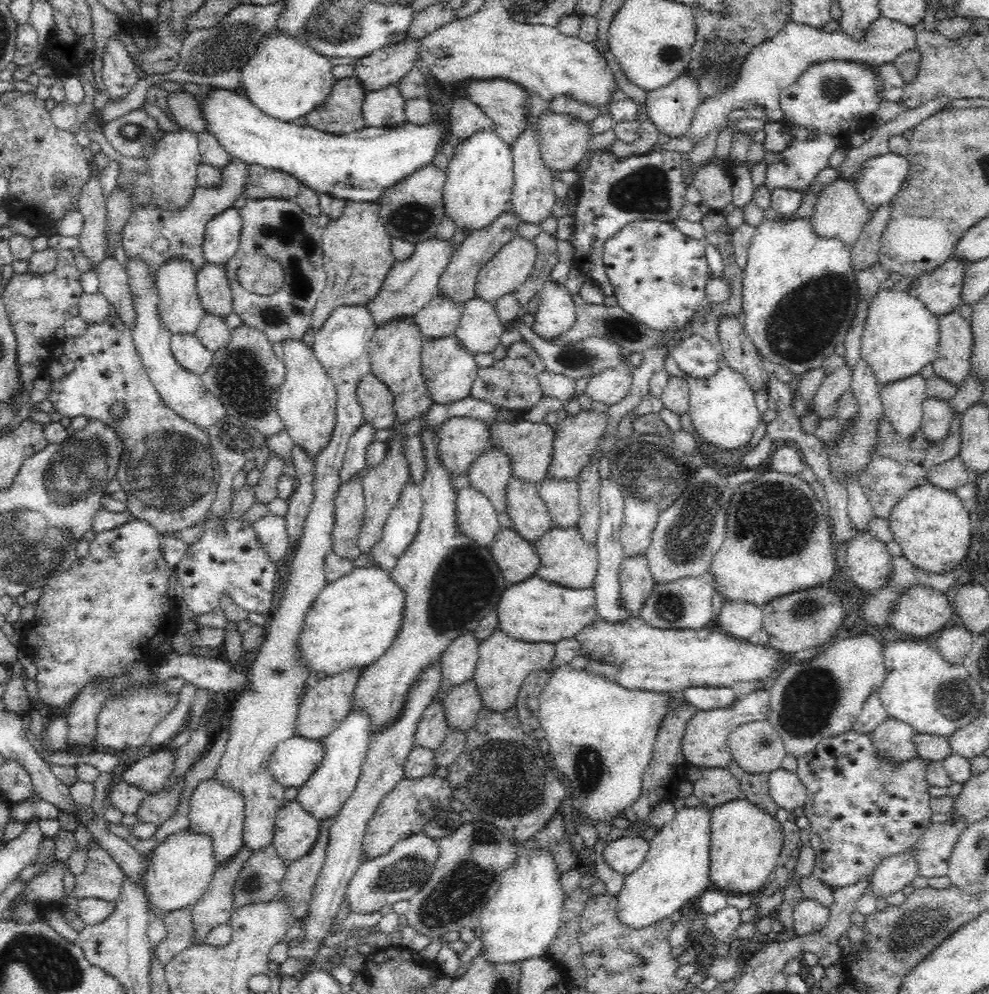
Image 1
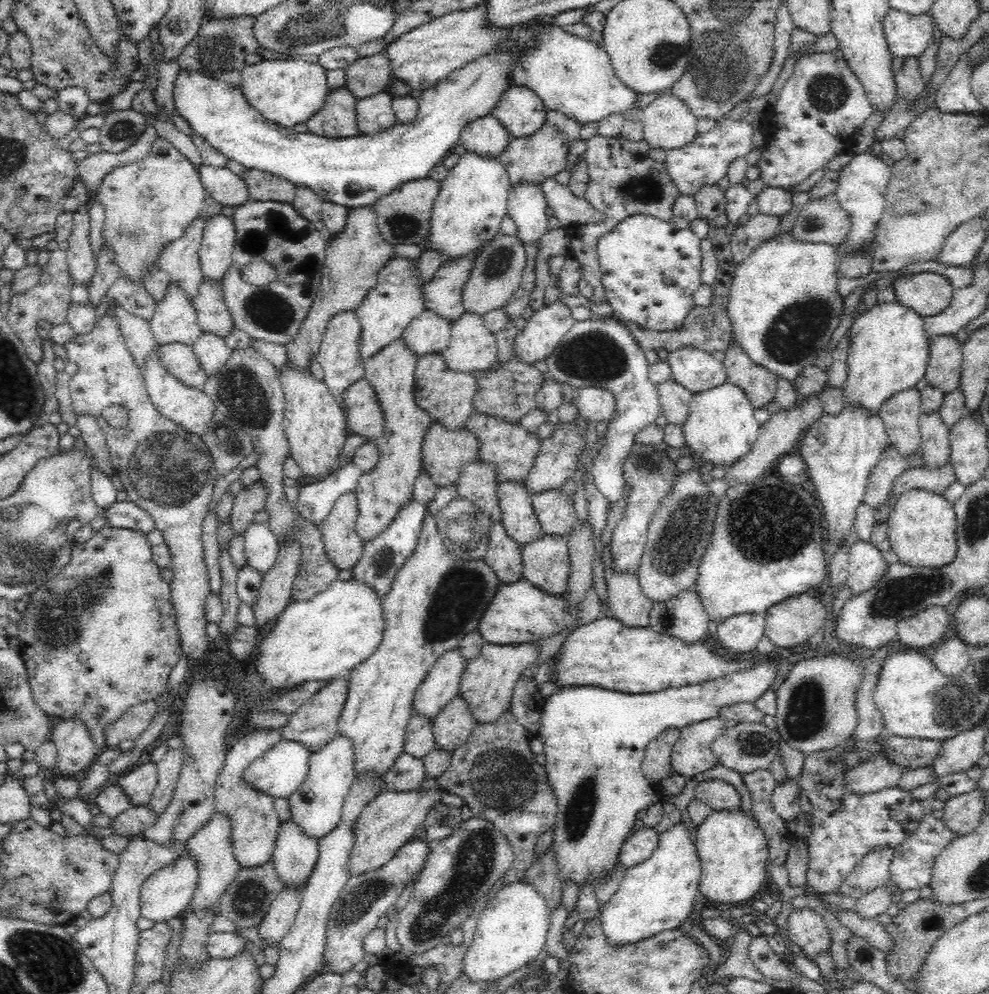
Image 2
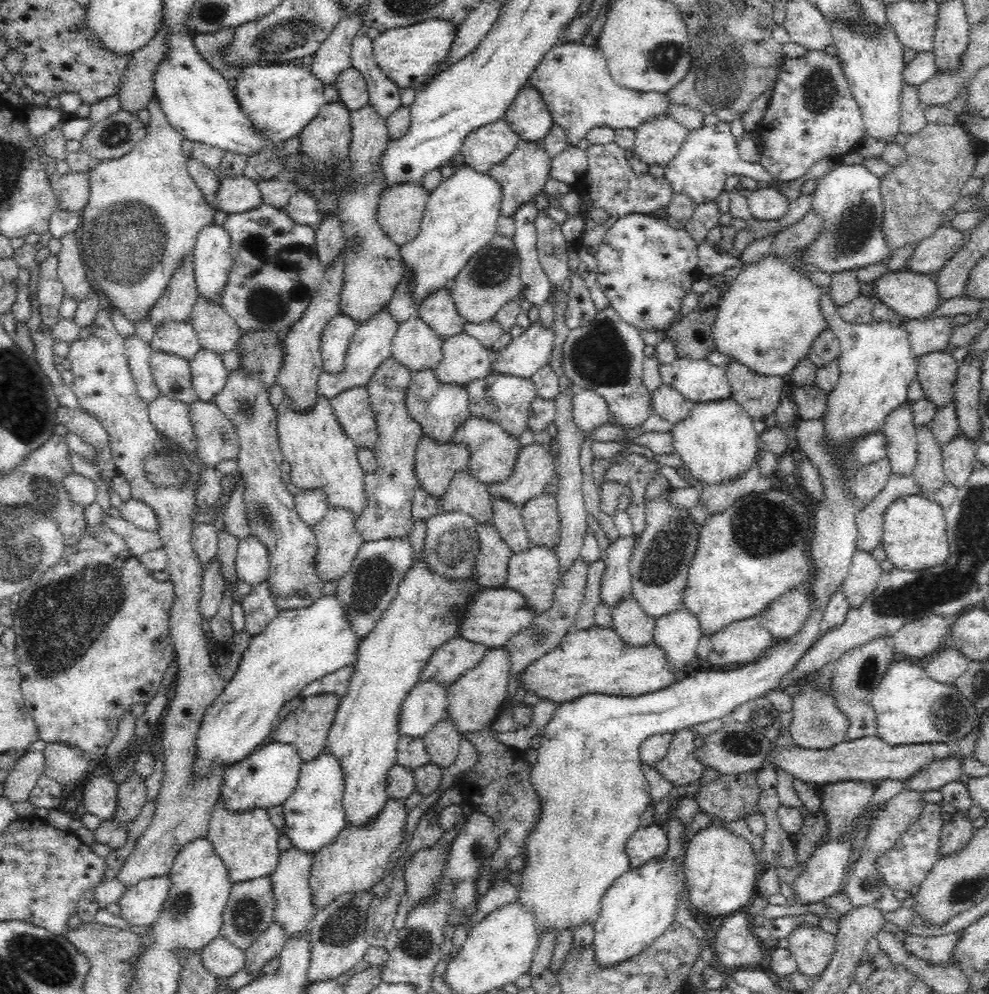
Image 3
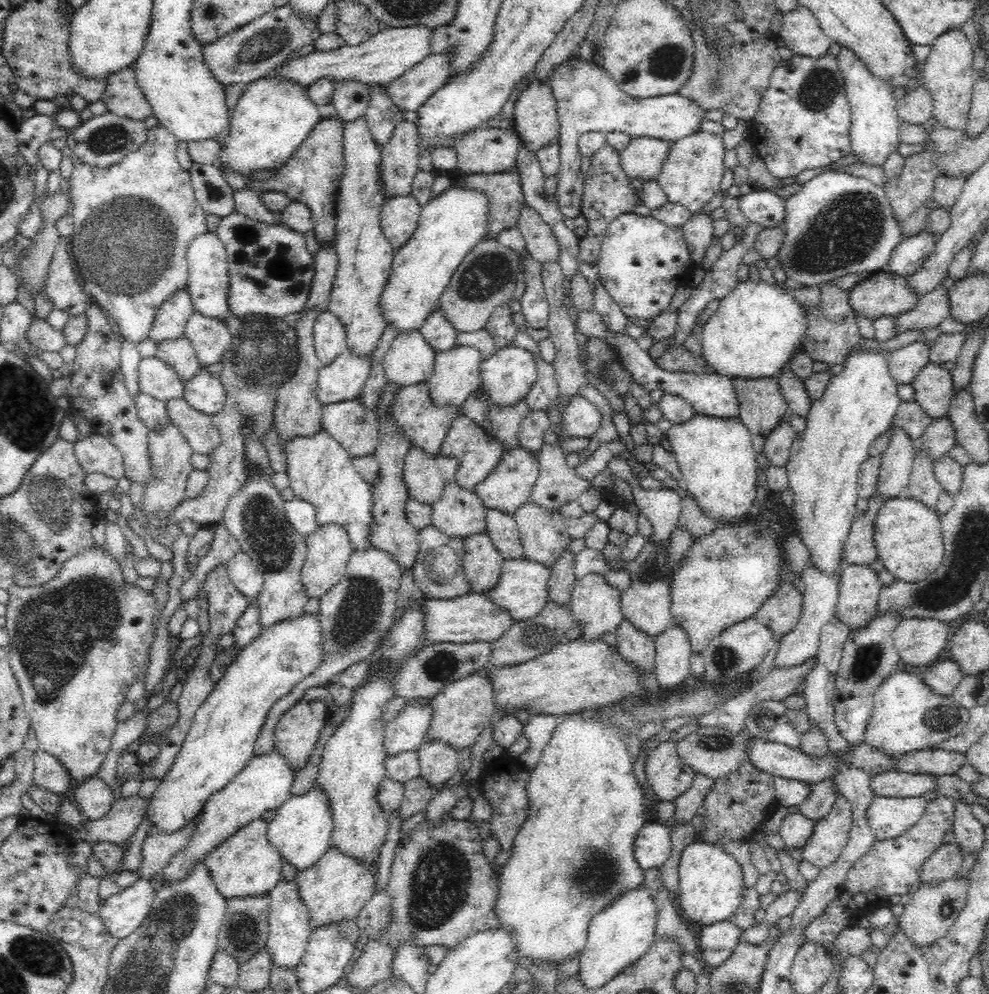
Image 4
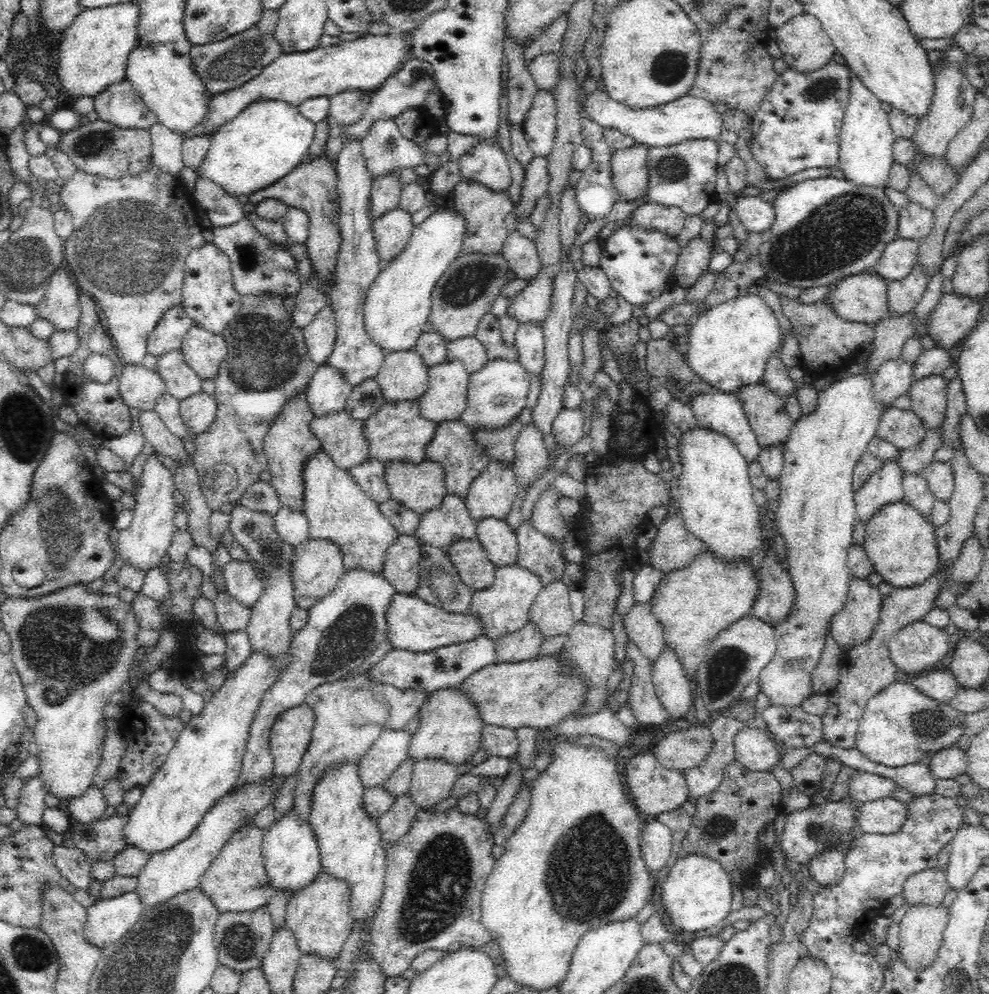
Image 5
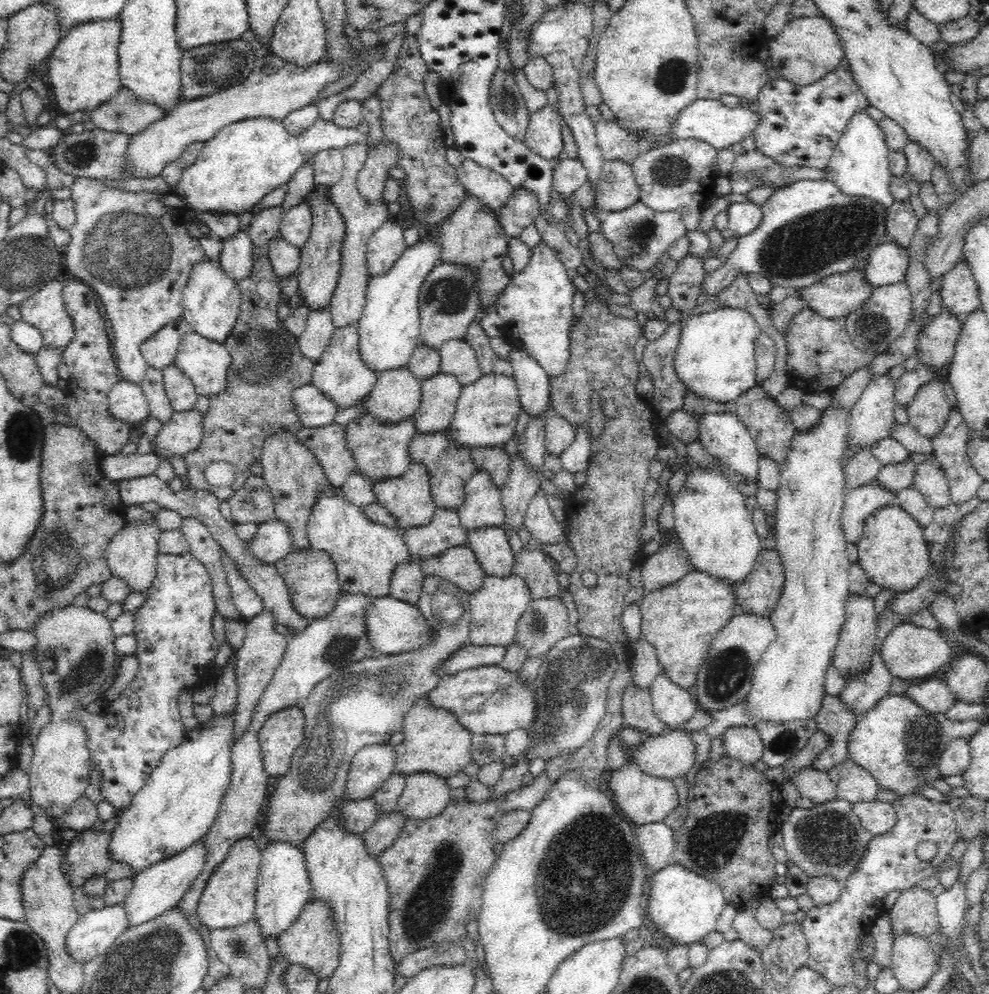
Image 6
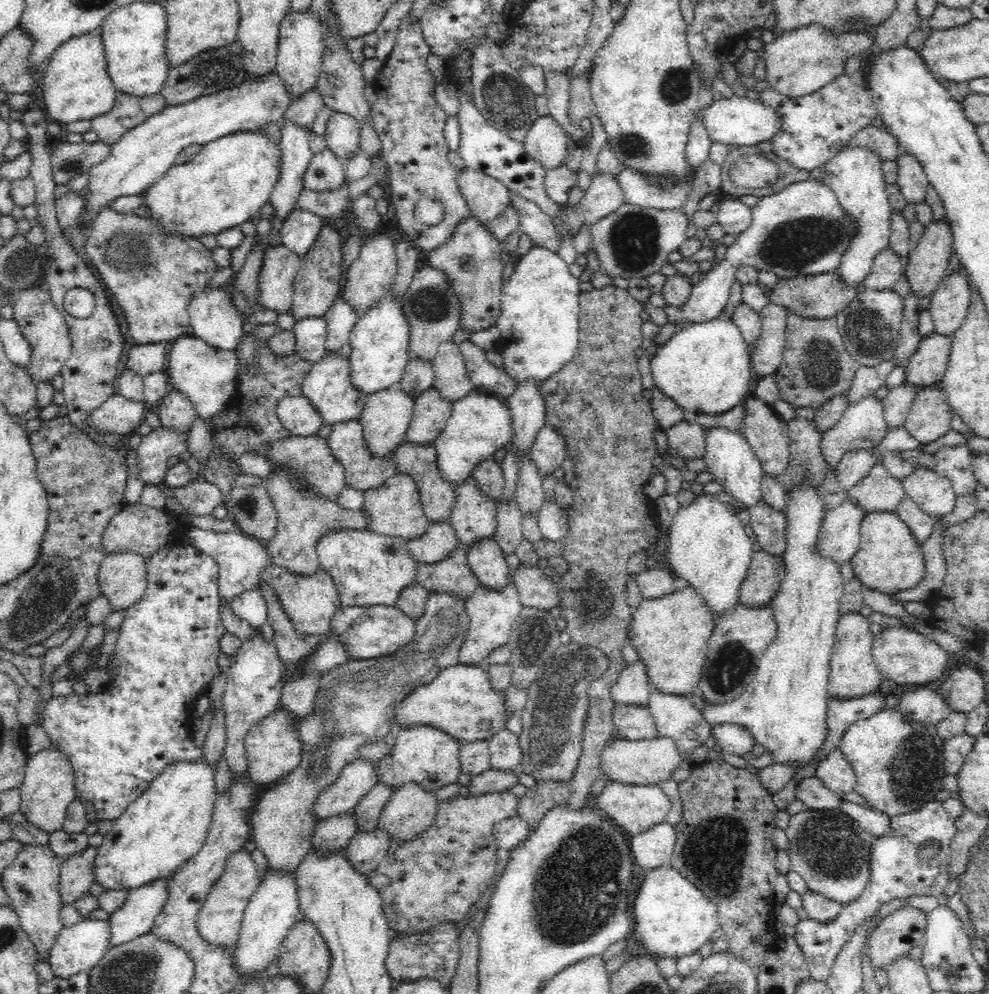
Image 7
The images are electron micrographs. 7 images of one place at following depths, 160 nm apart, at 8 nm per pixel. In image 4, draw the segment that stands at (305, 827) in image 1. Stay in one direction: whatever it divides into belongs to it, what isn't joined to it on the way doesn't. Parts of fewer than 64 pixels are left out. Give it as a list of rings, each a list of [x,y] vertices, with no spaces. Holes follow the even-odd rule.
[[[282,876],[276,882],[276,886],[267,892],[271,898],[271,905],[268,924],[269,935],[265,947],[272,954],[273,964],[288,969],[295,969],[300,964],[312,930],[310,928],[309,910],[304,902],[301,901],[296,879],[296,876],[292,880],[285,879]]]

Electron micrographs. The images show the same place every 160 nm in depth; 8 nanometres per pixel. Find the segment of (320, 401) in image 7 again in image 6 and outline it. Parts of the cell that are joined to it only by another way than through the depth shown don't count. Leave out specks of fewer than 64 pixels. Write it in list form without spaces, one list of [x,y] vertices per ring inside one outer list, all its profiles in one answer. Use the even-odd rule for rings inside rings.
[[[346,324],[346,326],[335,327],[333,330],[330,346],[315,363],[311,382],[327,394],[338,408],[346,408],[360,402],[364,396],[368,396],[376,384],[377,376],[378,373],[374,372],[360,357],[358,325]]]

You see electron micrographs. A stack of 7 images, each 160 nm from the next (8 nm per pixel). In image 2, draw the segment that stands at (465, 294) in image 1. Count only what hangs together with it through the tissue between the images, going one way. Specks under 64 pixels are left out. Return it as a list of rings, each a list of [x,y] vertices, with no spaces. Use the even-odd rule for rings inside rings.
[[[480,250],[443,264],[432,280],[424,285],[425,308],[448,320],[455,321],[460,318],[465,310],[462,291],[472,276],[478,254]]]

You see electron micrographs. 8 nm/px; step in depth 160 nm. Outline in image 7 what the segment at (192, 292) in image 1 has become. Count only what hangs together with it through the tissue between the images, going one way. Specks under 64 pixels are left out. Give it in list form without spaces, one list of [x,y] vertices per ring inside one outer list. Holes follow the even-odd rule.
[[[169,384],[168,394],[158,404],[157,414],[161,426],[184,432],[192,426],[197,412],[192,401]]]

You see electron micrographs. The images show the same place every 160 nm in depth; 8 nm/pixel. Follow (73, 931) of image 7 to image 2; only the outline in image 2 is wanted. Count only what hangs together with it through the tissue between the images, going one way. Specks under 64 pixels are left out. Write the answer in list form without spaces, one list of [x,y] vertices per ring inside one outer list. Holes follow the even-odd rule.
[[[187,851],[182,856],[178,856],[172,864],[150,874],[141,886],[139,896],[141,916],[149,918],[155,923],[178,917],[188,908],[192,900],[198,884],[198,875],[197,860]]]

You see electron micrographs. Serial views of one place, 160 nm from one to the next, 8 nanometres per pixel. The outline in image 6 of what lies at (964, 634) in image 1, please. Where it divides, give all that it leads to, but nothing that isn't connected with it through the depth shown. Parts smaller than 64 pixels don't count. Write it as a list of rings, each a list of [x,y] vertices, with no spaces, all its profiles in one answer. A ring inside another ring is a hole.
[[[928,678],[925,682],[912,684],[905,692],[916,705],[928,713],[946,713],[956,702],[956,696],[944,680]]]

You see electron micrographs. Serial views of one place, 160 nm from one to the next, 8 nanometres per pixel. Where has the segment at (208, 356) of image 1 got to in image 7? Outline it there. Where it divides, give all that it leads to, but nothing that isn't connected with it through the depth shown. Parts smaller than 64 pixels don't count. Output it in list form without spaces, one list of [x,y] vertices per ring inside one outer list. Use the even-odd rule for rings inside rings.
[[[120,393],[112,394],[91,412],[89,426],[97,432],[128,434],[144,421],[146,402],[128,400]]]

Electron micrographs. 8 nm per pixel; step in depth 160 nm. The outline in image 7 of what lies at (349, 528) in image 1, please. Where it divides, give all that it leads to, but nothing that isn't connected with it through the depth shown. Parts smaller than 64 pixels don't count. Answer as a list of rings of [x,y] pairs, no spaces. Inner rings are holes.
[[[272,564],[260,573],[260,580],[267,582],[275,590],[283,609],[291,618],[293,627],[300,634],[312,634],[316,637],[331,628],[332,617],[341,607],[341,602],[336,583],[321,566],[318,566],[314,574],[304,576]]]

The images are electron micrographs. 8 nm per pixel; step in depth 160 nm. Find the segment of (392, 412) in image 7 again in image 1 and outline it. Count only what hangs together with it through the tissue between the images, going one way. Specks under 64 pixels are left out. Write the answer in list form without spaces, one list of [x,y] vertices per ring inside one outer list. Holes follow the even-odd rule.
[[[439,291],[424,308],[415,314],[417,327],[425,338],[445,338],[455,334],[460,319],[462,302],[454,302]]]

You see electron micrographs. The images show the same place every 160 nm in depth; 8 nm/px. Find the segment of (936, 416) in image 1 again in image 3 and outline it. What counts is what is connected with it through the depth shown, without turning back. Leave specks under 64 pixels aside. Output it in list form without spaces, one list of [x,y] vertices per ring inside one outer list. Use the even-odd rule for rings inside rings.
[[[929,424],[917,428],[916,434],[917,463],[913,474],[926,495],[938,490],[947,482],[942,458],[943,445],[938,444]]]

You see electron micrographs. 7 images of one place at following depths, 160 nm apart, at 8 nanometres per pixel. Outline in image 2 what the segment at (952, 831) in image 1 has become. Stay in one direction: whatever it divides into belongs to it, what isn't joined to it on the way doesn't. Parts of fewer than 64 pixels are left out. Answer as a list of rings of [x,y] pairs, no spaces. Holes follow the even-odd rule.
[[[930,810],[924,811],[924,818],[920,822],[920,828],[910,837],[906,838],[900,846],[894,849],[894,854],[889,866],[891,880],[896,883],[899,890],[919,890],[929,885],[932,878],[933,866],[936,857],[956,838],[944,820],[936,820]]]

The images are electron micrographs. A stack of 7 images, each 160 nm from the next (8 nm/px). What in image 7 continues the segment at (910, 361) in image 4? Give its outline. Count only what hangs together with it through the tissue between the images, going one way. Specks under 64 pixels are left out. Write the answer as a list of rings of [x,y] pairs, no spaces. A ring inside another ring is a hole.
[[[874,392],[868,396],[862,396],[860,400],[856,400],[848,406],[832,428],[821,434],[821,451],[829,467],[837,468],[844,454],[851,450],[866,449],[870,451],[886,436],[890,428],[884,418],[884,405],[881,400]]]

